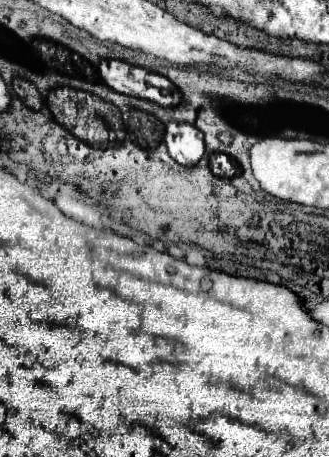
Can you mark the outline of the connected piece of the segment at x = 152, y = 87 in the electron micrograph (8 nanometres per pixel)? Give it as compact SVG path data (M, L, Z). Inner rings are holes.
M100 59L98 73L102 81L118 93L150 99L158 105L178 105L180 103L178 89L164 75L132 65L128 61Z

